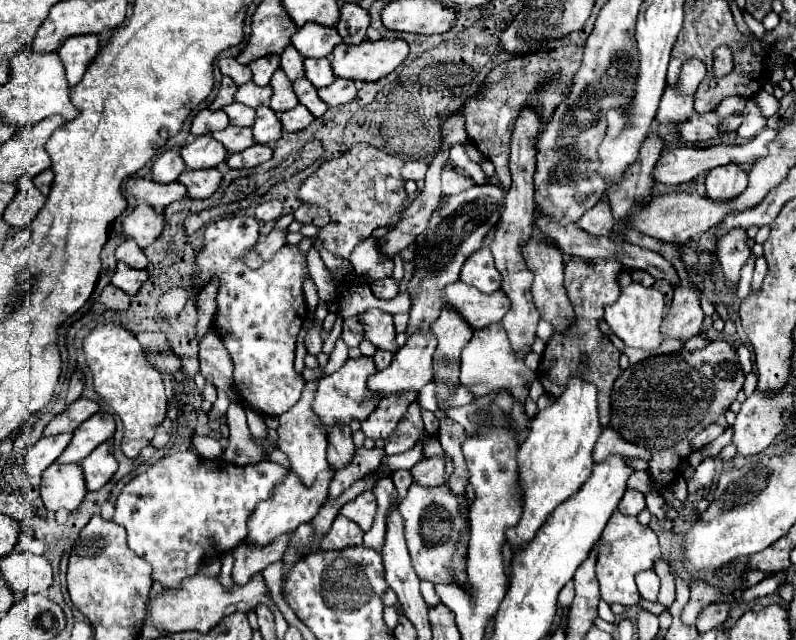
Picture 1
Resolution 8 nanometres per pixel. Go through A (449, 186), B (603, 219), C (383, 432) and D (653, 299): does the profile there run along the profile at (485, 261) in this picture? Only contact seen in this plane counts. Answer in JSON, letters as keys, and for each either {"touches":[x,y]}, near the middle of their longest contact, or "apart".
{"A":"apart","B":"apart","C":"apart","D":"apart"}

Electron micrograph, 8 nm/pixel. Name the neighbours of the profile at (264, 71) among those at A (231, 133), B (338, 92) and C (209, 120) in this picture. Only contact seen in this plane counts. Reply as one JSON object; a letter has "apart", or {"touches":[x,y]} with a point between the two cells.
{"A":"apart","B":"apart","C":"apart"}

